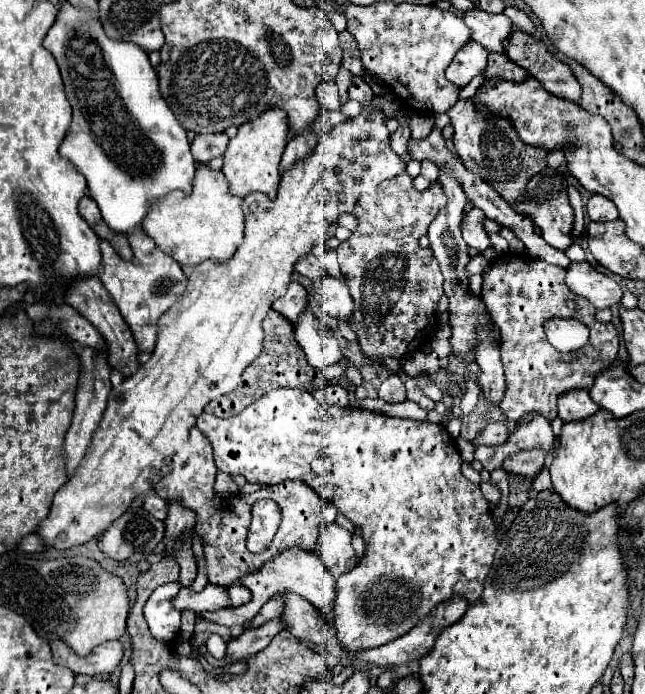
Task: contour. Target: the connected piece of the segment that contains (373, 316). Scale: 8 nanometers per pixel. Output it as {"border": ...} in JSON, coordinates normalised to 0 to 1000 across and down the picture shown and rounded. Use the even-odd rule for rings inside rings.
{"border":[[[623,248],[620,254],[611,254],[598,262],[598,271],[586,280],[586,285],[564,285],[549,300],[549,308],[555,311],[558,323],[546,334],[546,340],[521,357],[521,366],[527,389],[536,398],[536,409],[549,429],[549,452],[543,458],[543,473],[555,481],[555,493],[564,513],[577,522],[592,513],[633,513],[664,496],[670,481],[676,478],[676,441],[682,427],[688,424],[685,392],[676,380],[676,372],[670,369],[670,360],[651,357],[648,343],[664,334],[664,323],[679,311],[688,294],[691,285],[679,262],[670,262],[667,271],[648,277],[639,268],[639,254],[633,248]]]}

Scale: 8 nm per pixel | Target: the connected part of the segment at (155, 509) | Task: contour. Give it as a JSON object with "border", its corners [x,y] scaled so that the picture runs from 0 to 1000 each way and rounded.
{"border":[[[239,709],[226,715],[222,732],[233,738],[236,744],[242,744],[245,749],[251,749],[251,752],[254,752],[254,744],[260,741],[260,726],[257,726],[257,720],[251,720],[251,718]]]}

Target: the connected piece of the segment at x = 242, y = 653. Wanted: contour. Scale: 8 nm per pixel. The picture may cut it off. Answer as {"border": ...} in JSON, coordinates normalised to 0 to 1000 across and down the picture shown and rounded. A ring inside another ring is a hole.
{"border":[[[434,890],[416,893],[403,905],[381,905],[372,919],[357,922],[353,939],[350,939],[353,951],[366,954],[366,951],[381,951],[381,948],[394,945],[437,908],[440,908],[440,899],[434,899]]]}

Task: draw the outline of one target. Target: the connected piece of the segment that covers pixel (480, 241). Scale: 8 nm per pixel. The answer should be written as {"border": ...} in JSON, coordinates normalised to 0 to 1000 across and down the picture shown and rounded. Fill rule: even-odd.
{"border":[[[732,300],[726,308],[719,308],[719,317],[716,317],[716,340],[722,352],[744,363],[750,363],[760,354],[757,337],[750,331],[750,317],[753,311],[741,300]]]}

